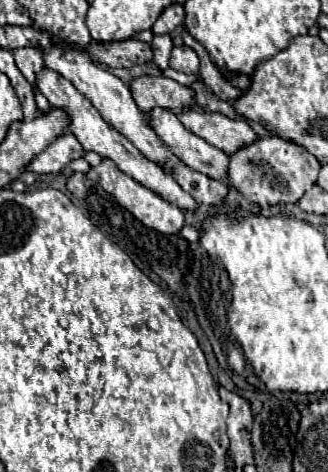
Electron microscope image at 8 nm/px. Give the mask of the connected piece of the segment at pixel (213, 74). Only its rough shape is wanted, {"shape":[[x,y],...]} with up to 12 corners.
{"shape":[[183,32],[183,42],[201,58],[199,76],[219,98],[235,102],[241,90],[231,86],[209,60],[207,50]]}

